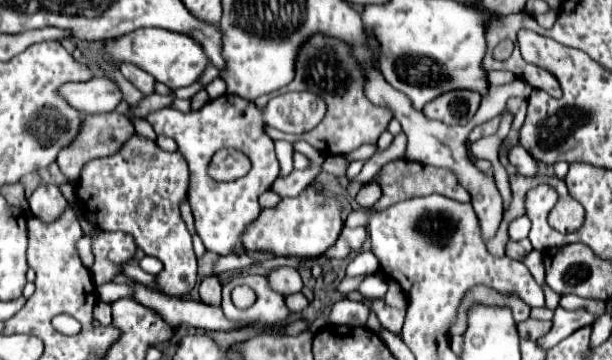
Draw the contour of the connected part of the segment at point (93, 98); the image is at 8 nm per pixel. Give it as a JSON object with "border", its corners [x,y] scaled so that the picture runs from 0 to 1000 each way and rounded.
{"border":[[[152,214],[136,231],[106,231],[93,247],[93,258],[132,319],[185,308],[198,281],[198,258],[191,258],[172,214]]]}

